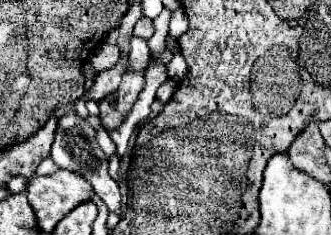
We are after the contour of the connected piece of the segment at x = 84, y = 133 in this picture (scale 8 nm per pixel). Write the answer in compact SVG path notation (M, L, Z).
M75 108L67 110L67 114L59 116L57 122L57 130L55 130L55 140L53 140L53 148L51 148L51 160L65 170L73 170L77 174L81 174L83 178L87 178L87 182L93 186L95 194L107 204L107 208L111 212L119 212L121 208L121 194L119 194L119 186L117 182L109 176L109 160L107 154L99 148L97 144L97 132L95 128L77 114Z

